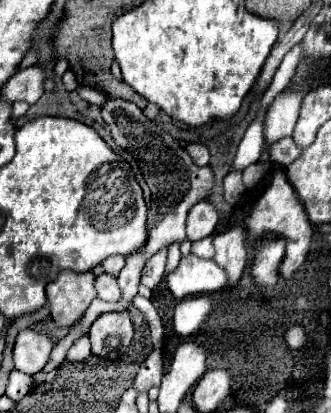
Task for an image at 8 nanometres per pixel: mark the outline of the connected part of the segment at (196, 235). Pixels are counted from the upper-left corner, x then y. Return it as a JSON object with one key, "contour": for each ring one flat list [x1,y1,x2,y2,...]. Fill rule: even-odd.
{"contour":[[210,202,196,204,188,212,188,220,186,220,188,240,196,242,196,240,202,240,202,238,210,236,214,232,216,224,218,224,218,212,216,212,216,208]]}

